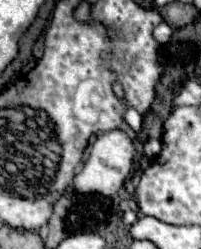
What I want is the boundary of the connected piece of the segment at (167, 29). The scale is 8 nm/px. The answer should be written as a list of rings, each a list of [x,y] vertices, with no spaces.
[[[160,23],[156,29],[154,29],[154,39],[158,41],[158,43],[168,43],[170,39],[172,39],[172,35],[174,35],[174,29],[168,25],[168,23]]]

